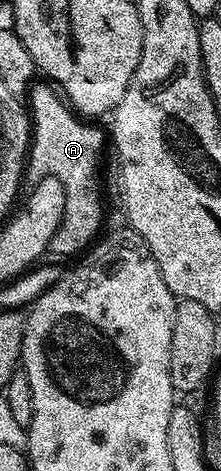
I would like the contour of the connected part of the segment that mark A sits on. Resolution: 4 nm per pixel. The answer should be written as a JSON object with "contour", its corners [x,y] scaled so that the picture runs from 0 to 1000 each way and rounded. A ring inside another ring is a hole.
{"contour":[[[158,176],[131,189],[131,212],[127,240],[145,257],[131,321],[190,323],[208,338],[204,372],[253,376],[271,395],[290,395],[290,463],[253,497],[235,497],[222,533],[262,544],[335,544],[380,533],[462,484],[462,382],[443,376],[443,355],[462,348],[462,280],[407,265],[421,261],[339,244],[312,219],[222,176]]]}

